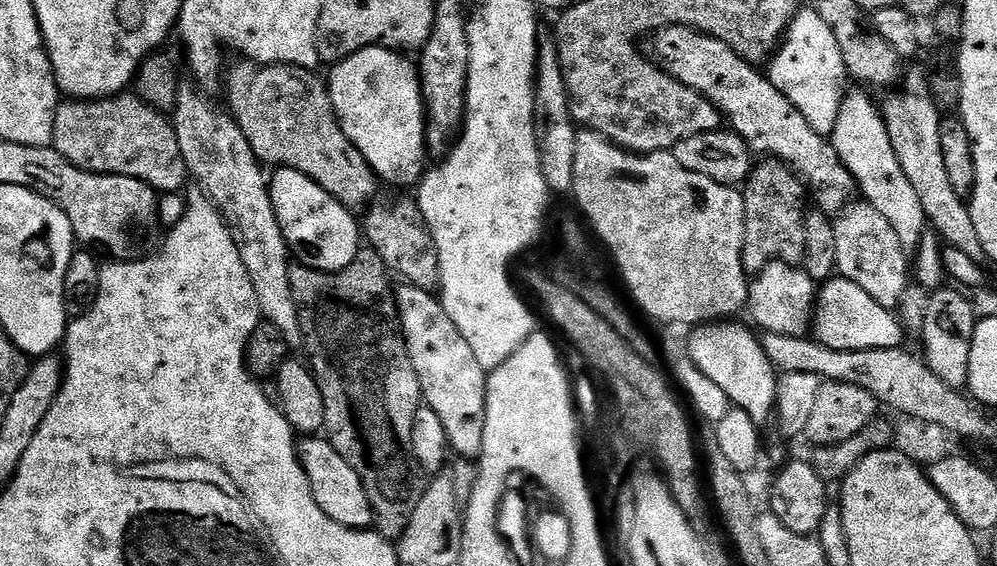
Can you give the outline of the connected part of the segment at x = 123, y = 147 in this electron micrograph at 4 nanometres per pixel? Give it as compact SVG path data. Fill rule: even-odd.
M128 90L102 100L72 98L61 103L54 118L51 147L82 170L107 176L129 176L134 182L141 180L157 188L160 194L180 192L183 184L190 180L182 150L178 150L173 121Z

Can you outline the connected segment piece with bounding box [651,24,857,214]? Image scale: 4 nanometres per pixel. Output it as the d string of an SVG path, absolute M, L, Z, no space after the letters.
M681 24L661 28L651 40L651 55L655 63L675 80L709 100L720 111L721 117L732 123L729 124L731 131L738 133L753 153L780 160L809 189L817 188L820 191L819 211L839 214L848 207L857 186L842 158L838 158L838 150L834 150L832 143L818 134L806 118L802 118L794 102L775 88L757 65L743 60L734 50L730 50L730 46L726 46L726 42Z

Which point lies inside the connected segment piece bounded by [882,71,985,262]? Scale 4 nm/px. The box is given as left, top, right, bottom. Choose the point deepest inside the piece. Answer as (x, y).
(912, 118)

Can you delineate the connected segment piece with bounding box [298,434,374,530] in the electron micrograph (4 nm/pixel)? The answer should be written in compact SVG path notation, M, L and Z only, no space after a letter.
M316 434L301 439L298 451L302 466L306 470L306 478L310 478L314 498L318 502L318 506L322 506L326 515L347 528L371 529L374 521L370 498L366 494L358 474L354 474L350 462L346 462L346 458L342 458L342 454L338 454L338 450L334 450L334 446L328 439Z

